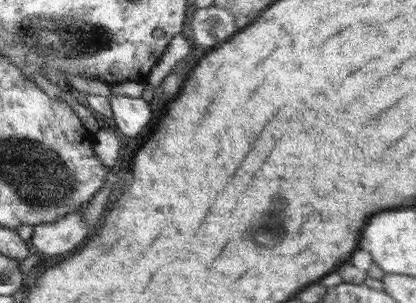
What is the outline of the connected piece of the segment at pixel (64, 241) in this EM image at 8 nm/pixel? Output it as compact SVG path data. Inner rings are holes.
M83 211L72 213L67 217L64 217L57 222L45 222L45 224L38 224L33 228L31 242L33 248L37 250L37 253L41 253L44 256L59 256L59 254L69 254L69 252L75 252L75 248L79 248L79 244L87 238L88 227L83 224L83 221L87 221L83 217Z

